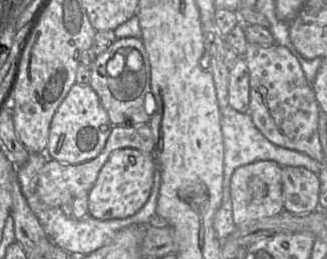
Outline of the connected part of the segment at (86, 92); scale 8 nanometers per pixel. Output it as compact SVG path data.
M75 83L52 118L46 155L69 164L89 161L103 150L112 128L109 115L95 90L89 84Z

